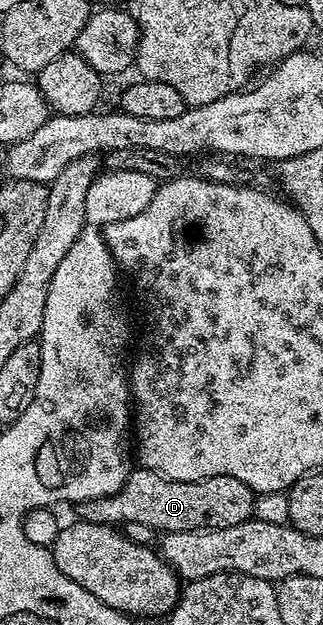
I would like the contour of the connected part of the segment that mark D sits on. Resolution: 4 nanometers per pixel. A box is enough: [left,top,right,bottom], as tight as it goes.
[75,467,257,535]

